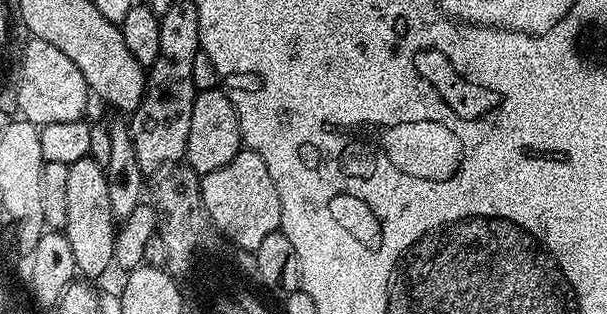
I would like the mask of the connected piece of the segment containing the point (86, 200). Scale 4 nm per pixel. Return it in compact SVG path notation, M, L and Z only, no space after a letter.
M84 158L68 167L68 217L64 233L72 245L79 276L95 281L114 267L114 233L116 220L108 202L108 181L104 167L92 158Z

